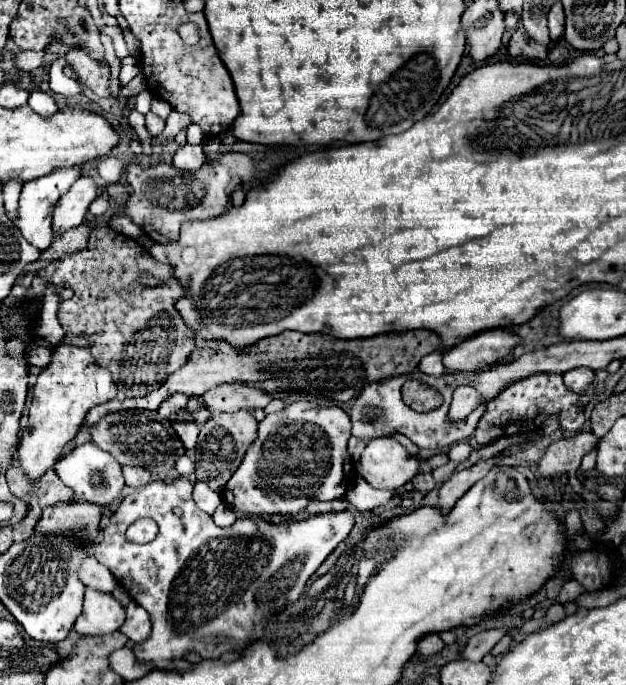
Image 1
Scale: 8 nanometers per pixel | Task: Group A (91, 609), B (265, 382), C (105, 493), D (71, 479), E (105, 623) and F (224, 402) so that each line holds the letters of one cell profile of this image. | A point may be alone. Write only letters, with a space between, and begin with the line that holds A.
A E
B
C D
F

